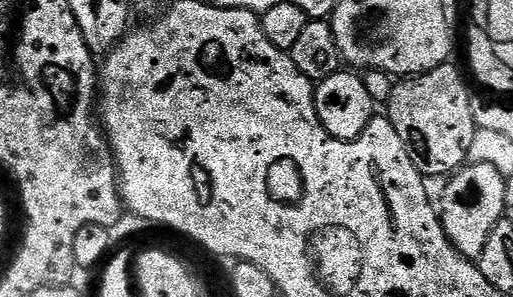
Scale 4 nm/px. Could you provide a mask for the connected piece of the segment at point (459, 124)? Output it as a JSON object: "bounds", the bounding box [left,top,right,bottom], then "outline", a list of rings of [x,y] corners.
{"bounds":[387,62,479,178],"outline":[[[453,62],[394,83],[391,98],[387,101],[387,115],[399,138],[403,138],[409,147],[411,158],[422,176],[448,178],[470,159],[469,151],[472,148],[474,151],[479,140],[479,129],[471,110],[472,101],[471,91]]]}

